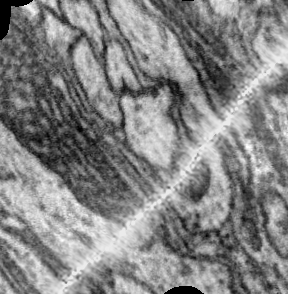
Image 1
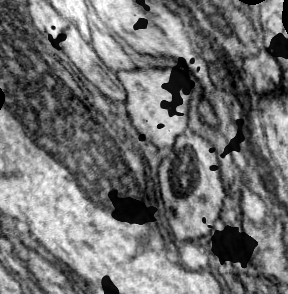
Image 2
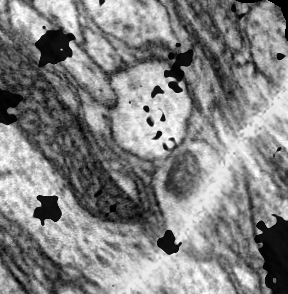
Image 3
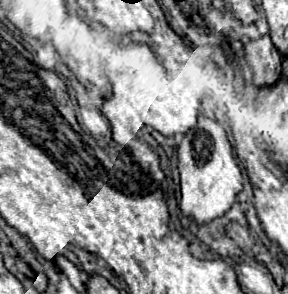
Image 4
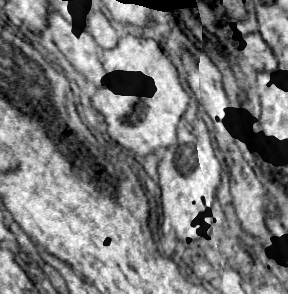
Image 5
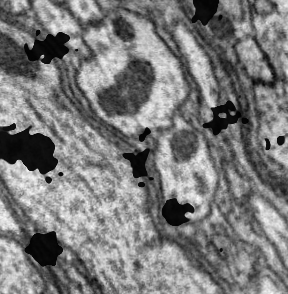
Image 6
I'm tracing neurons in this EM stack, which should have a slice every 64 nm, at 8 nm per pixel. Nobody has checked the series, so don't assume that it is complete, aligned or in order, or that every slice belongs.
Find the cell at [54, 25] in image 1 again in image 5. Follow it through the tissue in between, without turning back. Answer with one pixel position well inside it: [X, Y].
[27, 11]

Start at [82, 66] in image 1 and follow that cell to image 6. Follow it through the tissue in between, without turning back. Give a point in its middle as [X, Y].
[58, 22]

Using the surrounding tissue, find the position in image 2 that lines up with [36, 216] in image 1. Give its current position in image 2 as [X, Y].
[40, 217]

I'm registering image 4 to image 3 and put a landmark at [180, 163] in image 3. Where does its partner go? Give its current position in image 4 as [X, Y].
[199, 147]

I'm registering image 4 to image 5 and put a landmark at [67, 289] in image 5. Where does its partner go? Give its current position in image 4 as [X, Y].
[81, 270]

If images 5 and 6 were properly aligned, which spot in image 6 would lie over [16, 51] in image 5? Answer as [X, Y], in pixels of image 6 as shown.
[10, 39]

